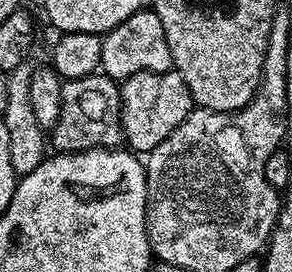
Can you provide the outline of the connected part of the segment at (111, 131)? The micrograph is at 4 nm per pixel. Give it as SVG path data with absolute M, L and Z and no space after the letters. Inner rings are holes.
M105 74L68 80L62 86L59 120L52 129L52 144L59 153L87 152L89 148L116 148L123 143L122 94L119 85Z

